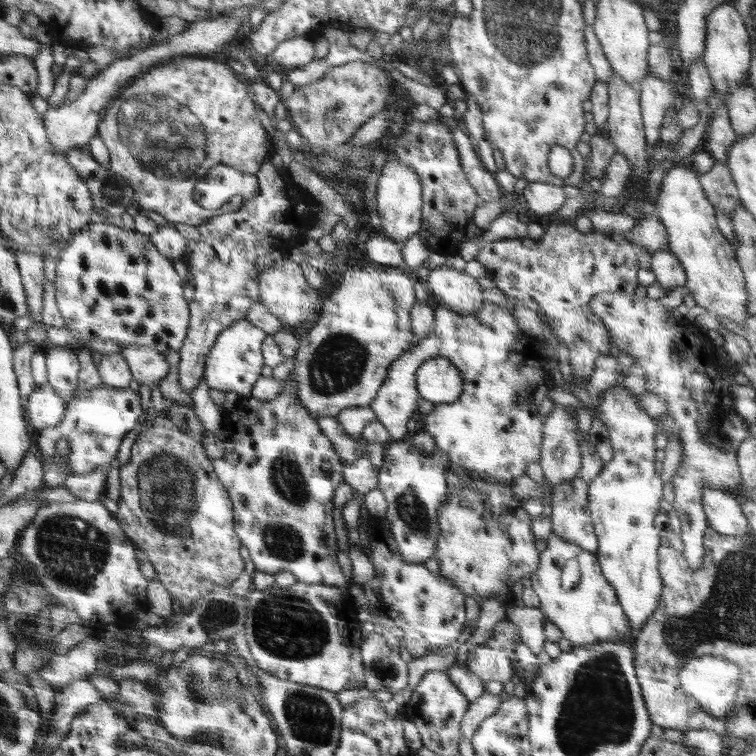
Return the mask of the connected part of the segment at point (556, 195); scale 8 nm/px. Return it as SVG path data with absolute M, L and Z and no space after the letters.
M532 182L526 186L520 198L523 209L531 209L547 219L564 205L567 196L562 187Z

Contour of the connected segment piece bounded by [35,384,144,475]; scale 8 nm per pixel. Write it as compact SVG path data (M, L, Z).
M102 384L102 386L92 390L80 390L74 396L72 402L65 402L66 413L64 419L54 426L44 427L37 433L37 453L41 458L55 456L57 454L57 442L61 438L69 440L69 453L67 454L67 466L74 475L88 474L92 469L103 464L108 464L117 458L116 454L124 436L130 432L143 412L141 398L137 392L130 387L127 389L114 388Z

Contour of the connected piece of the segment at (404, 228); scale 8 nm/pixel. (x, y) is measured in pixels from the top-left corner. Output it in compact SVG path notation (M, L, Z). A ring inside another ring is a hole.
M400 159L387 160L378 178L377 211L384 235L402 246L421 227L422 181L414 169L400 163Z

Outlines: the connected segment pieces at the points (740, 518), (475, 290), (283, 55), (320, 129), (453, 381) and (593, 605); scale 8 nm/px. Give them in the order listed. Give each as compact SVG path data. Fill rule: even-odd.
M715 488L702 489L702 504L707 525L724 536L738 536L750 531L740 499Z
M444 266L437 270L433 270L424 281L428 292L431 292L433 297L440 300L446 308L457 312L461 315L472 316L477 312L479 306L485 301L483 288L479 285L479 279L466 274L464 271L455 270L453 267Z
M304 37L292 38L281 42L271 55L272 63L279 64L287 71L294 70L315 59L313 41Z
M360 60L328 68L326 74L320 80L306 86L297 87L290 97L283 99L289 110L289 119L294 129L312 146L316 146L322 151L326 151L330 147L340 147L340 145L352 139L353 135L359 131L366 121L387 108L387 98L392 92L388 75L389 73L384 69Z
M437 356L425 360L415 374L418 397L438 405L454 403L462 394L463 378L451 360Z
M551 531L546 549L539 554L538 568L530 576L531 587L538 596L540 610L572 643L573 647L608 642L624 642L632 637L628 619L619 604L614 587L602 574L595 553L583 549ZM576 559L580 581L572 589L562 588L562 568L568 560Z

